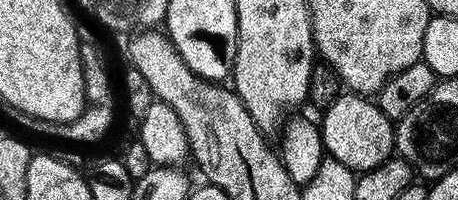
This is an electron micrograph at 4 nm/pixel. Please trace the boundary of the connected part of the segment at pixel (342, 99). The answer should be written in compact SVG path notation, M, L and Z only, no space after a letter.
M341 92L329 106L323 107L324 119L319 119L324 153L355 172L378 168L393 157L396 131L393 119L387 118L371 97Z

